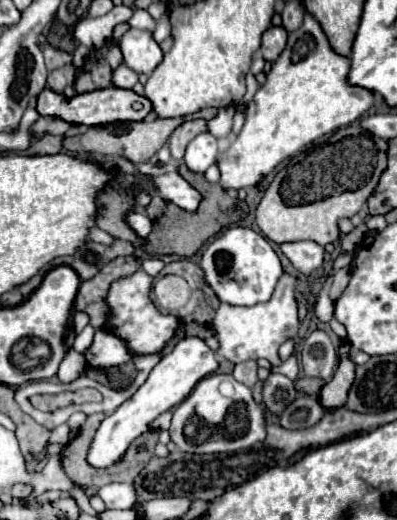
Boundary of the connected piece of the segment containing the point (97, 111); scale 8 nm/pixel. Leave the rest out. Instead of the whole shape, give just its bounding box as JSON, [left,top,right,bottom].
[36,88,150,126]

